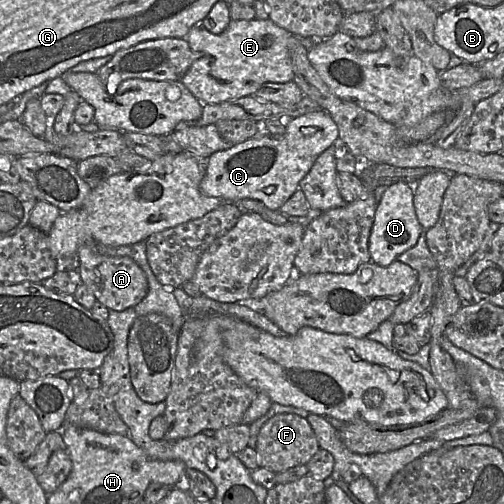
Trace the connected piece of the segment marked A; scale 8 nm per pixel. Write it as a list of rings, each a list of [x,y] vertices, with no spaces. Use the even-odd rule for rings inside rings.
[[[95,242],[78,249],[79,273],[82,282],[96,300],[109,310],[123,311],[140,303],[148,293],[148,281],[140,266],[130,257],[107,256],[94,248]]]

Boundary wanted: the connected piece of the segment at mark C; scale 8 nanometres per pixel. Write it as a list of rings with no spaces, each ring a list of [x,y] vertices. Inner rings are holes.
[[[323,109],[286,120],[286,132],[283,135],[255,136],[209,156],[205,160],[205,175],[200,190],[207,196],[231,202],[259,200],[267,208],[279,210],[299,188],[300,181],[319,155],[338,141],[337,125]]]

